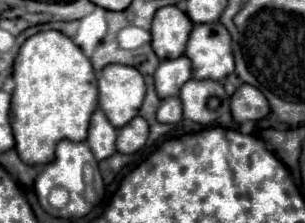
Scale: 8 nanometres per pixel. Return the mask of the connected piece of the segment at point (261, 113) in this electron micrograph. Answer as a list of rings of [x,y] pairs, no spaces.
[[[242,85],[236,89],[230,101],[232,117],[238,123],[244,121],[260,121],[270,113],[270,105],[266,97],[252,85]]]

